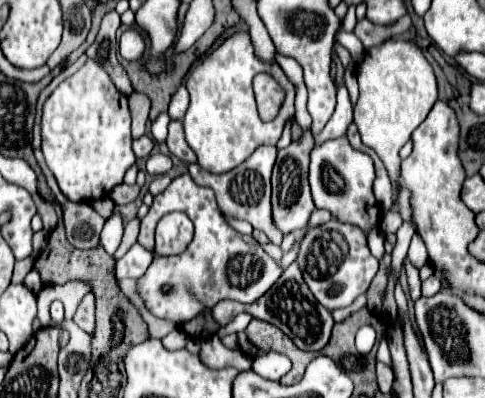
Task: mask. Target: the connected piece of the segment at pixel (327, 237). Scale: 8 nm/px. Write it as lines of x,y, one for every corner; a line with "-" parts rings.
330,220
326,224
310,228
298,242
296,262
310,292
328,310
350,306
356,296
368,290
372,278
378,272
378,260
370,254
364,232
358,226
338,220

